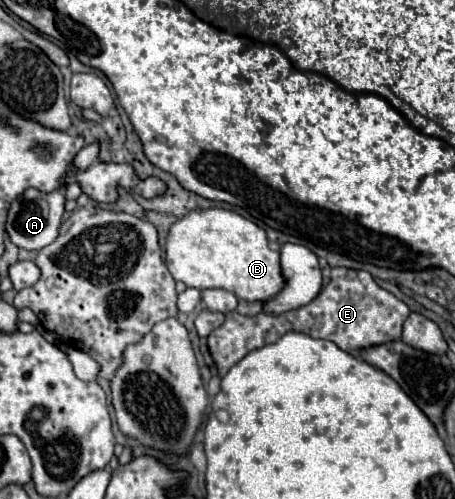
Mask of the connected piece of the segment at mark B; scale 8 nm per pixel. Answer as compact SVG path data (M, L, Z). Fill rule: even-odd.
M228 209L190 211L178 219L168 233L166 265L172 277L188 287L220 287L250 303L264 303L278 295L286 285L280 267L280 253L268 247L266 231Z

